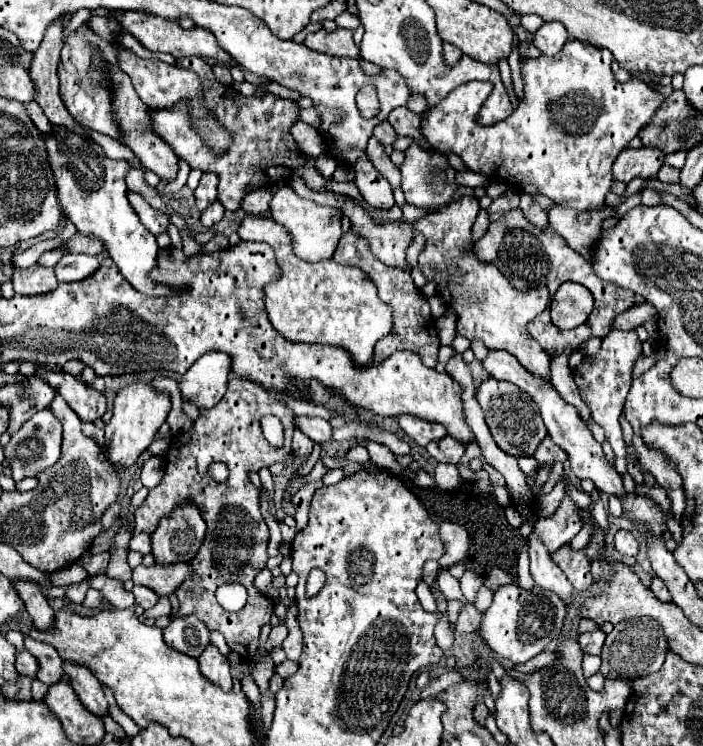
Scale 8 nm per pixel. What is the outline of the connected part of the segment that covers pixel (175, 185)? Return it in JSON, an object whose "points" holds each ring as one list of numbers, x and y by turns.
{"points":[[179,159,177,177,166,185,163,194,169,197,176,194,186,184,190,171,190,166,184,160]]}

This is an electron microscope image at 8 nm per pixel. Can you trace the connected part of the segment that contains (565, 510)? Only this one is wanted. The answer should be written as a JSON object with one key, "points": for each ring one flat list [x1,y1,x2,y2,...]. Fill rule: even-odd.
{"points":[[563,497,561,505,551,517,539,517,533,525,537,537,547,547,549,553,555,553,561,545,569,543,581,529,581,509,571,497]]}

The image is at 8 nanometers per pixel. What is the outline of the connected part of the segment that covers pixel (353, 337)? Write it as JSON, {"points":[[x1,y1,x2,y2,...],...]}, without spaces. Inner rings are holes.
{"points":[[247,215,241,221,239,227,241,239,257,239,271,245,271,249,277,255,277,265,281,267,283,275,277,283,269,283,265,287,265,305,269,313,269,321,275,327,275,331,293,343,321,343,321,345,335,345,345,351,349,351,353,363,357,367,371,365,373,361,373,347,375,343,385,337,391,331,391,309,377,297,377,289,373,281,359,269,359,267,347,267,339,265,333,259,321,261,321,263,307,263,293,255,289,247,289,235,285,233,285,227,279,223,273,223,269,217,251,217]]}

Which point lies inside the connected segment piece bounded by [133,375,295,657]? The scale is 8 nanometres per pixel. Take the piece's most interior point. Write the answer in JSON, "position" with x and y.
{"position":[235,550]}

